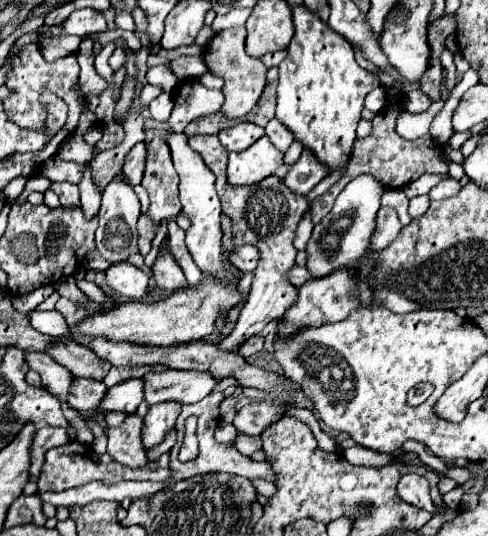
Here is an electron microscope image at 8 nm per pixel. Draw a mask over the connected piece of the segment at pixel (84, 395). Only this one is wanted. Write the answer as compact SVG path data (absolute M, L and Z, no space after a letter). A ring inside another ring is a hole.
M77 378L71 388L69 402L73 402L73 408L77 408L83 416L87 414L89 420L99 424L103 428L103 432L107 432L107 428L109 428L105 422L107 414L95 414L95 406L99 406L99 402L103 402L103 394L107 394L107 386L103 382L97 382L91 378Z

